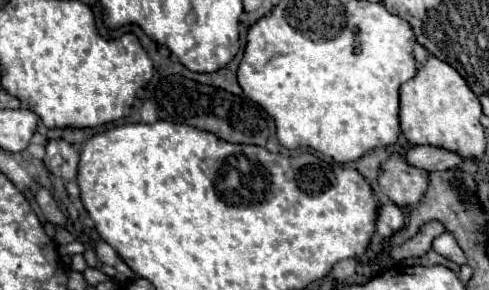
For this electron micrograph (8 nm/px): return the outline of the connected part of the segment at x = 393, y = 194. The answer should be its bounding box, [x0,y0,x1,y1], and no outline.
[378,155,428,207]

